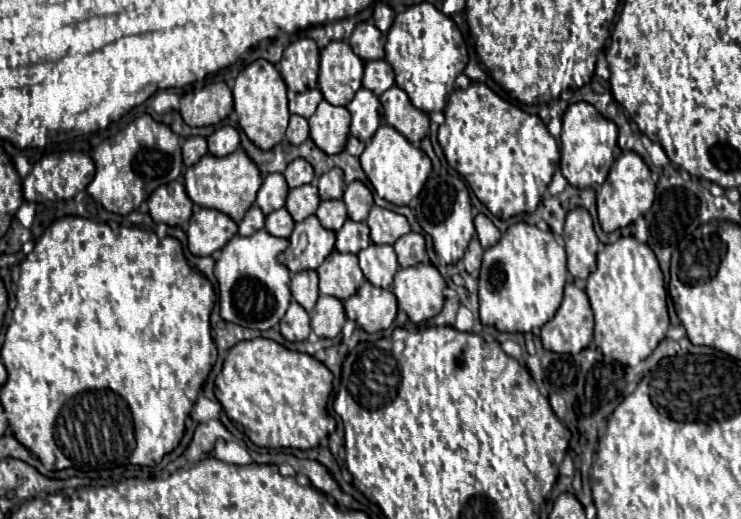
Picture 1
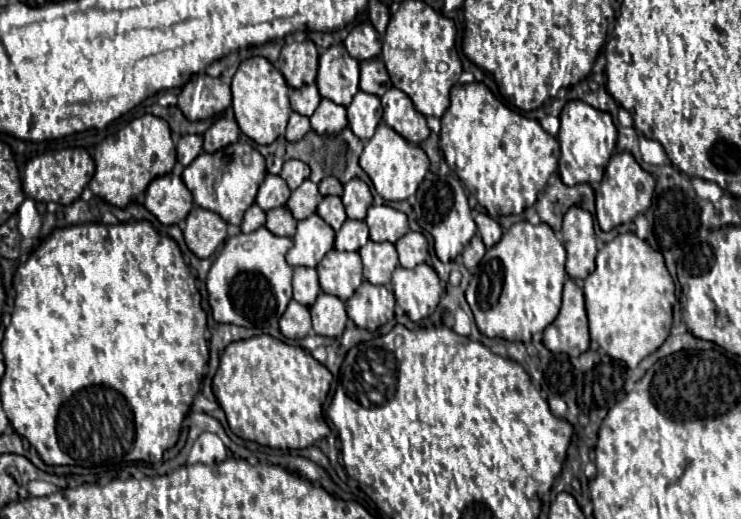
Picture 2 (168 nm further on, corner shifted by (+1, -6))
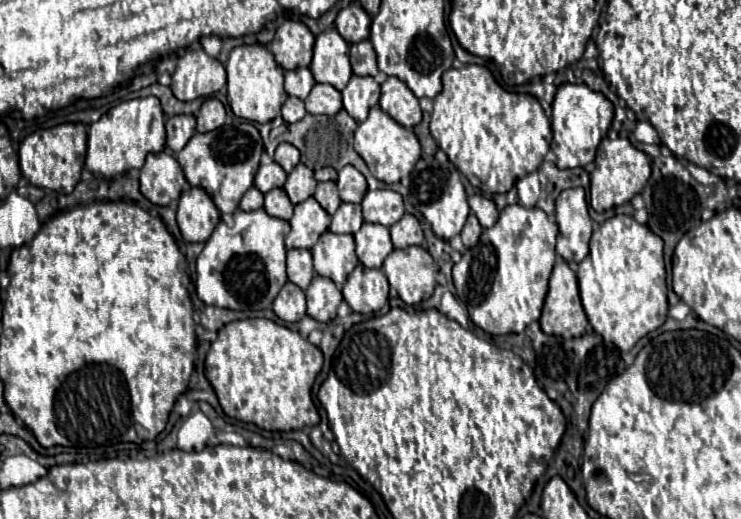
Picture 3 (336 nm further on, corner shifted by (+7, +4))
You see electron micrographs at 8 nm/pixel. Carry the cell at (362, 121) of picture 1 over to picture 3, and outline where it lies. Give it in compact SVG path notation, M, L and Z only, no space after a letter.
M352 75L346 89L342 91L344 97L344 109L354 117L354 121L362 123L368 117L368 111L378 105L380 97L380 85L374 77L358 77Z

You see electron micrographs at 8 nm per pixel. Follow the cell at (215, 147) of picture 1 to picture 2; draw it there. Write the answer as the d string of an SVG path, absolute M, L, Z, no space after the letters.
M220 117L212 123L212 127L204 133L204 151L214 153L220 147L226 147L228 143L236 143L238 141L238 123L234 119L226 119Z

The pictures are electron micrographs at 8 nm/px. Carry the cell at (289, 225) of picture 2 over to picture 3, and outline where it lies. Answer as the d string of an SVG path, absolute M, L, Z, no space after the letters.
M272 189L270 193L264 195L264 209L266 209L266 213L270 217L278 217L278 219L288 221L292 217L294 205L286 197L286 191L284 189Z

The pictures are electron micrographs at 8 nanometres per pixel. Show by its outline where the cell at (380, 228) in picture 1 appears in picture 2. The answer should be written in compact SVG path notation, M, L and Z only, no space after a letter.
M372 205L368 209L366 223L370 227L370 239L376 243L380 241L396 243L402 235L410 231L406 215L390 205Z

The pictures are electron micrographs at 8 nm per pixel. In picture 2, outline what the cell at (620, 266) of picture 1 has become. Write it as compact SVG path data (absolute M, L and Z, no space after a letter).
M634 233L616 235L598 251L596 269L584 279L590 339L612 359L620 359L634 369L670 335L672 305L676 301L674 291L676 287L662 253L654 251Z

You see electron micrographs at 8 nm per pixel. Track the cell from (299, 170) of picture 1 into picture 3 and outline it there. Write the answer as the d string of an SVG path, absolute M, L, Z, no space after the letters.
M280 143L280 145L276 147L274 161L276 161L286 173L290 173L290 171L294 169L294 165L298 165L300 153L298 153L298 149L296 149L294 145L290 145L290 143Z

